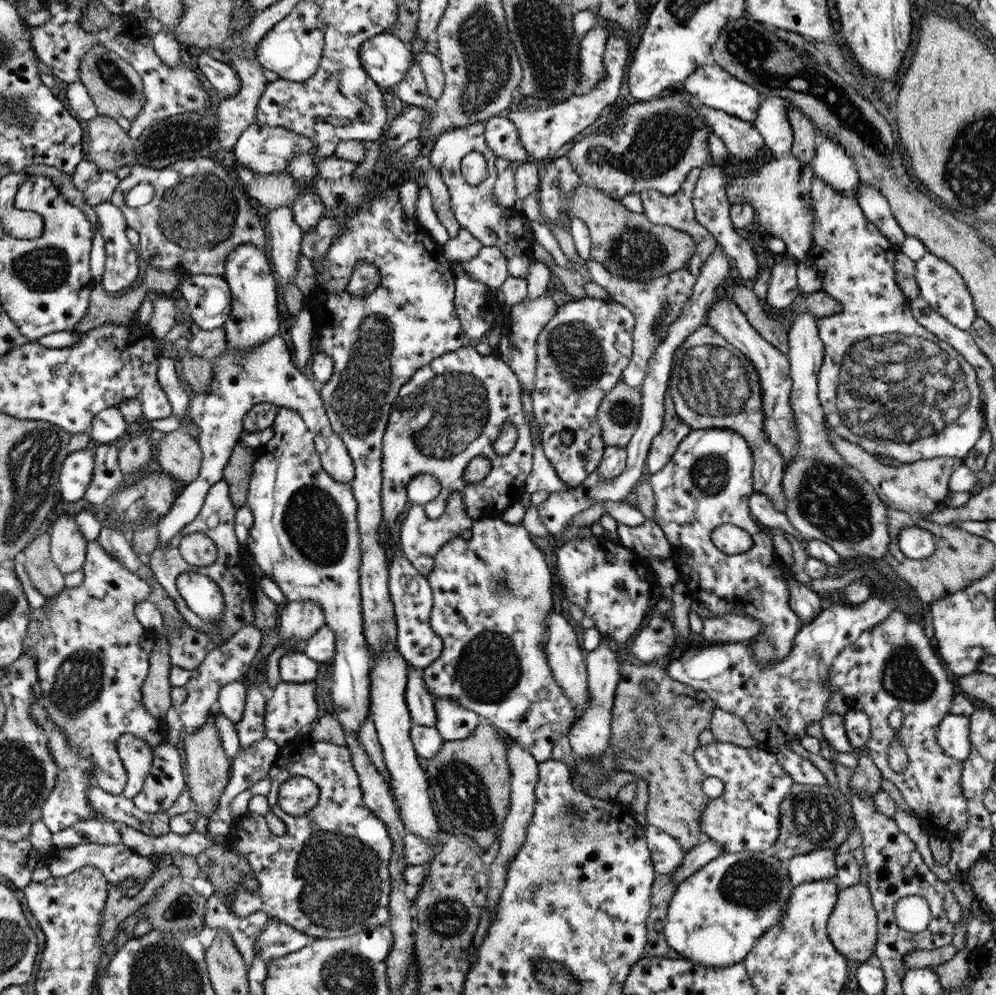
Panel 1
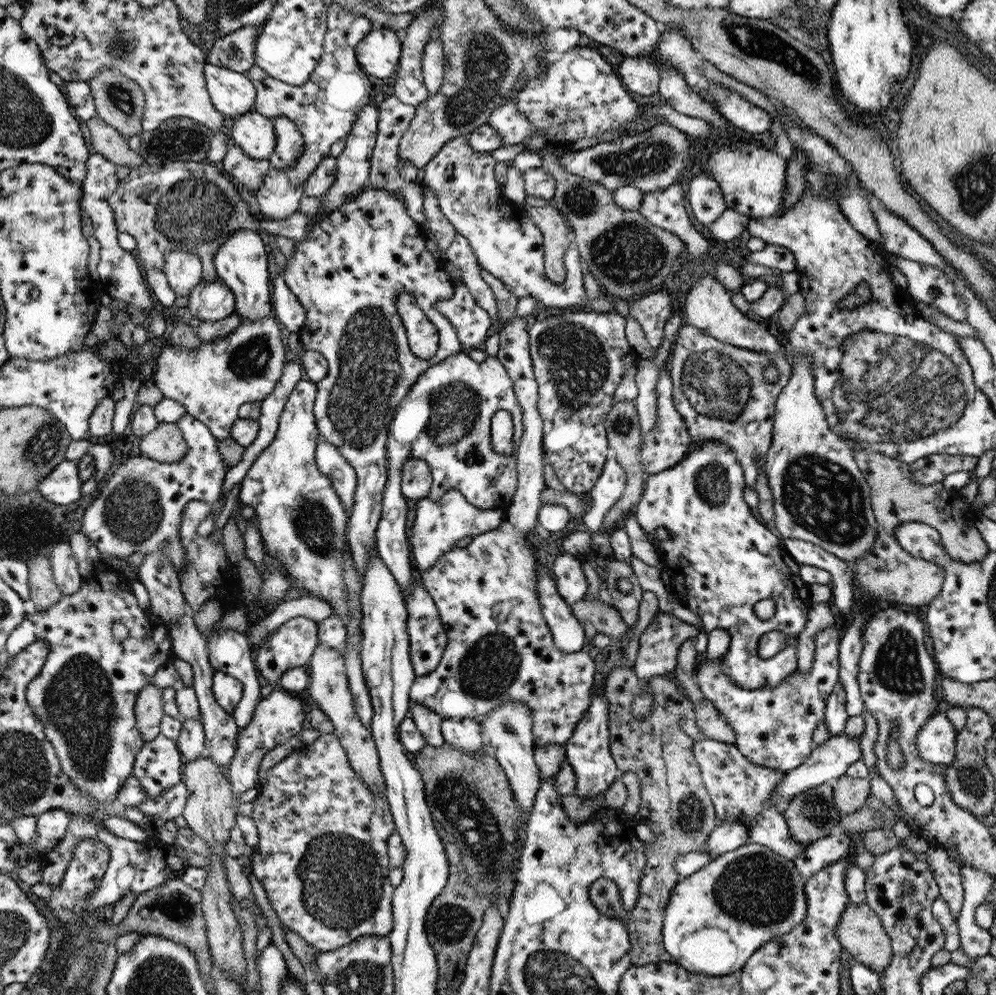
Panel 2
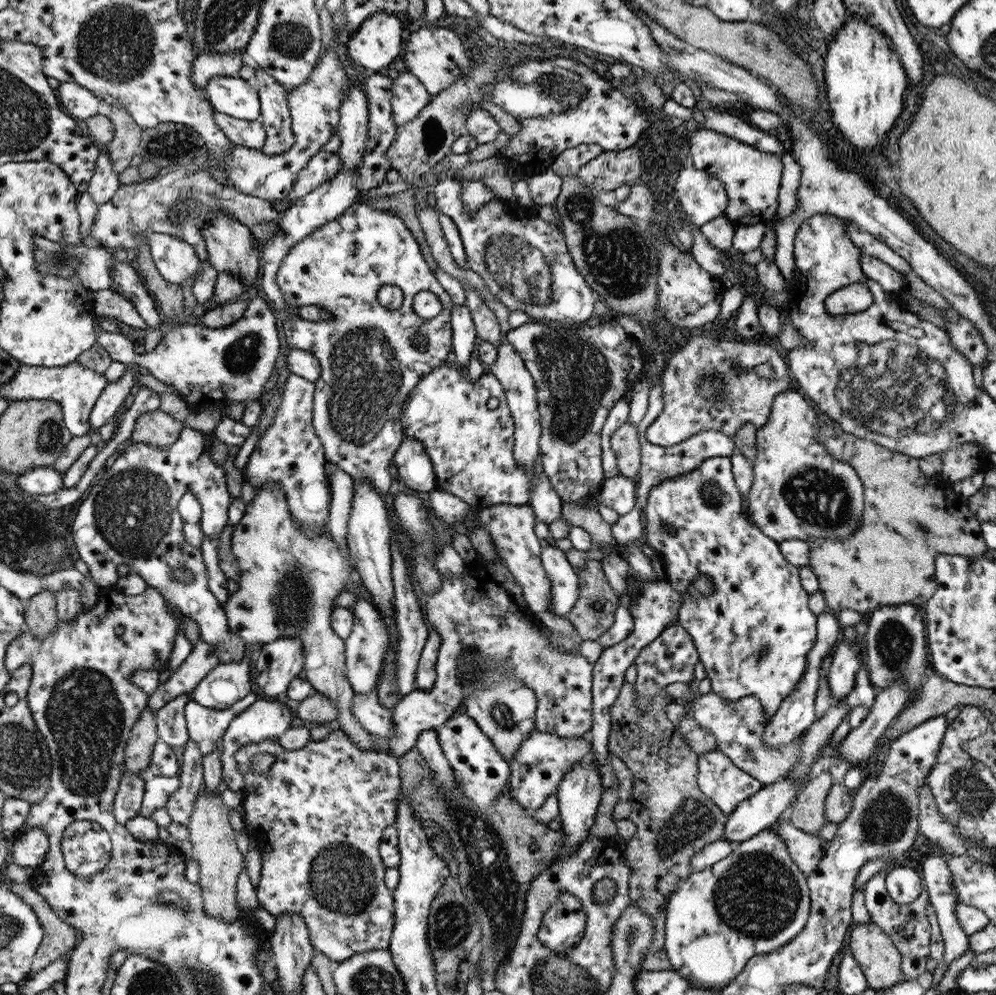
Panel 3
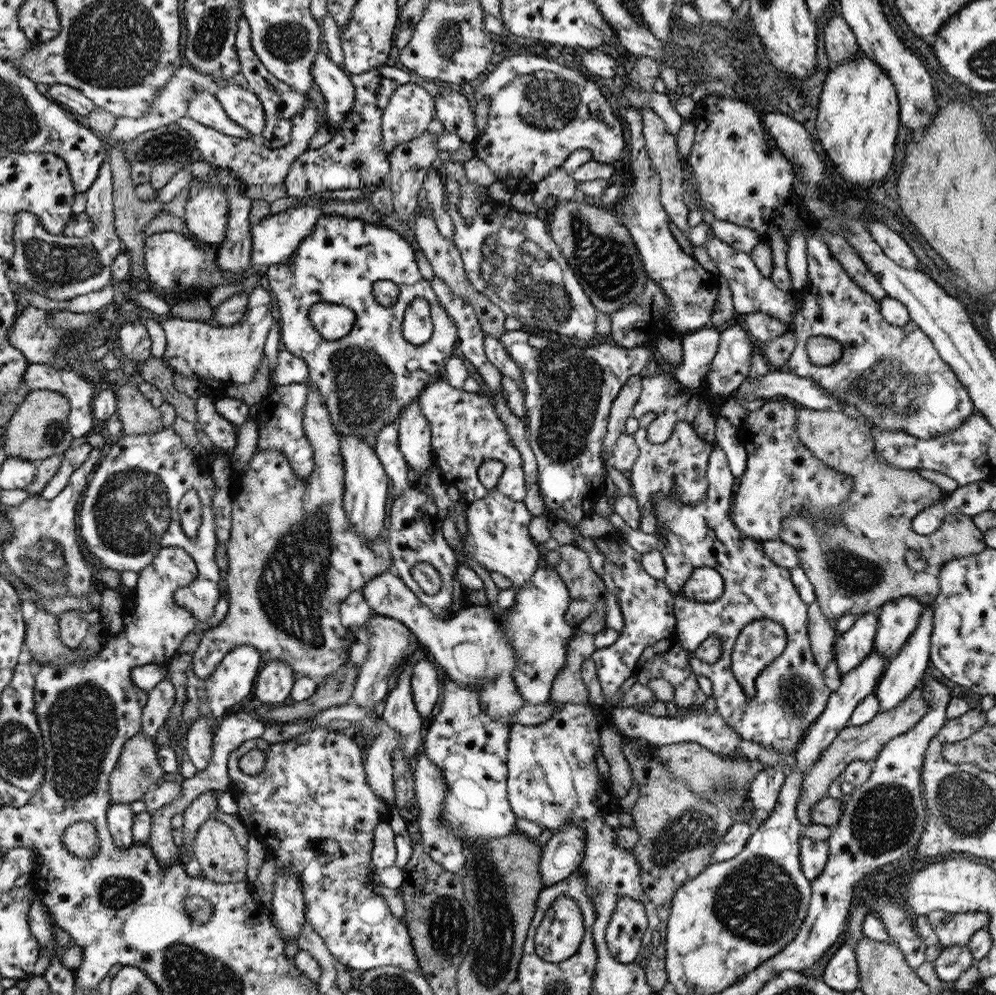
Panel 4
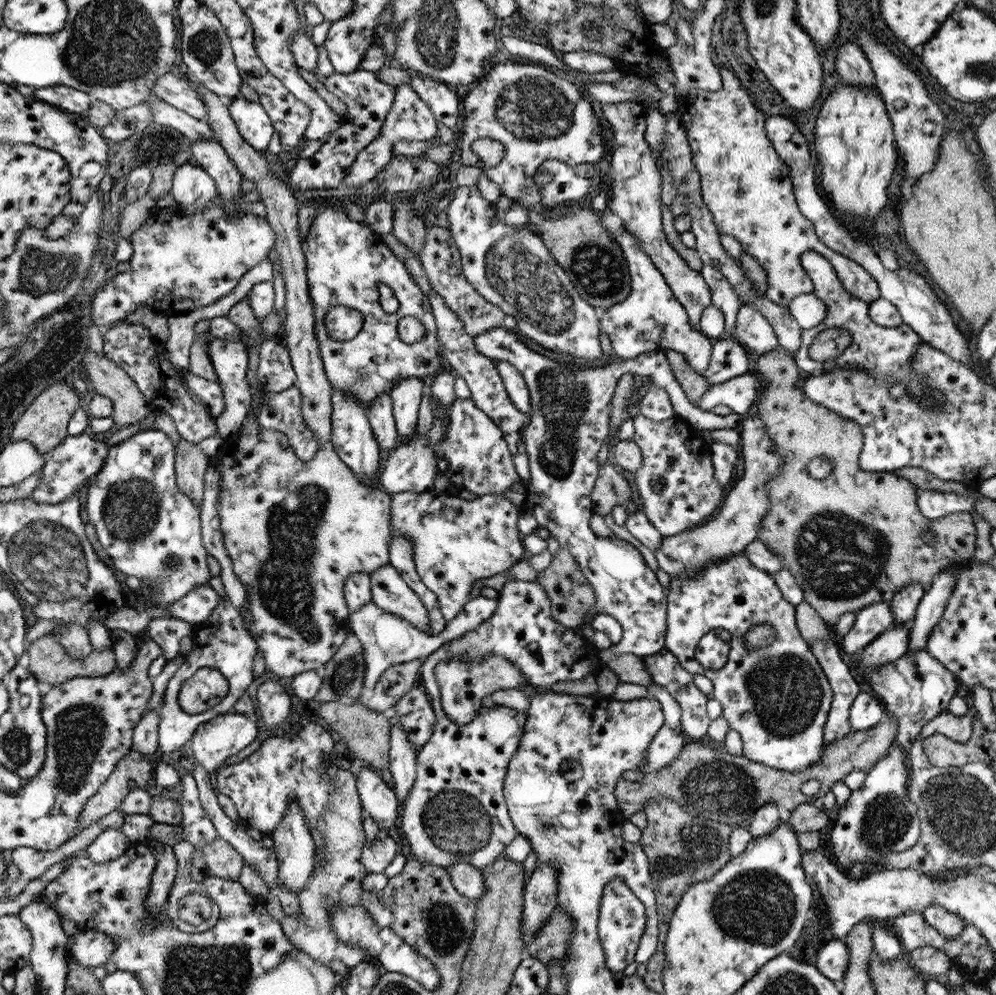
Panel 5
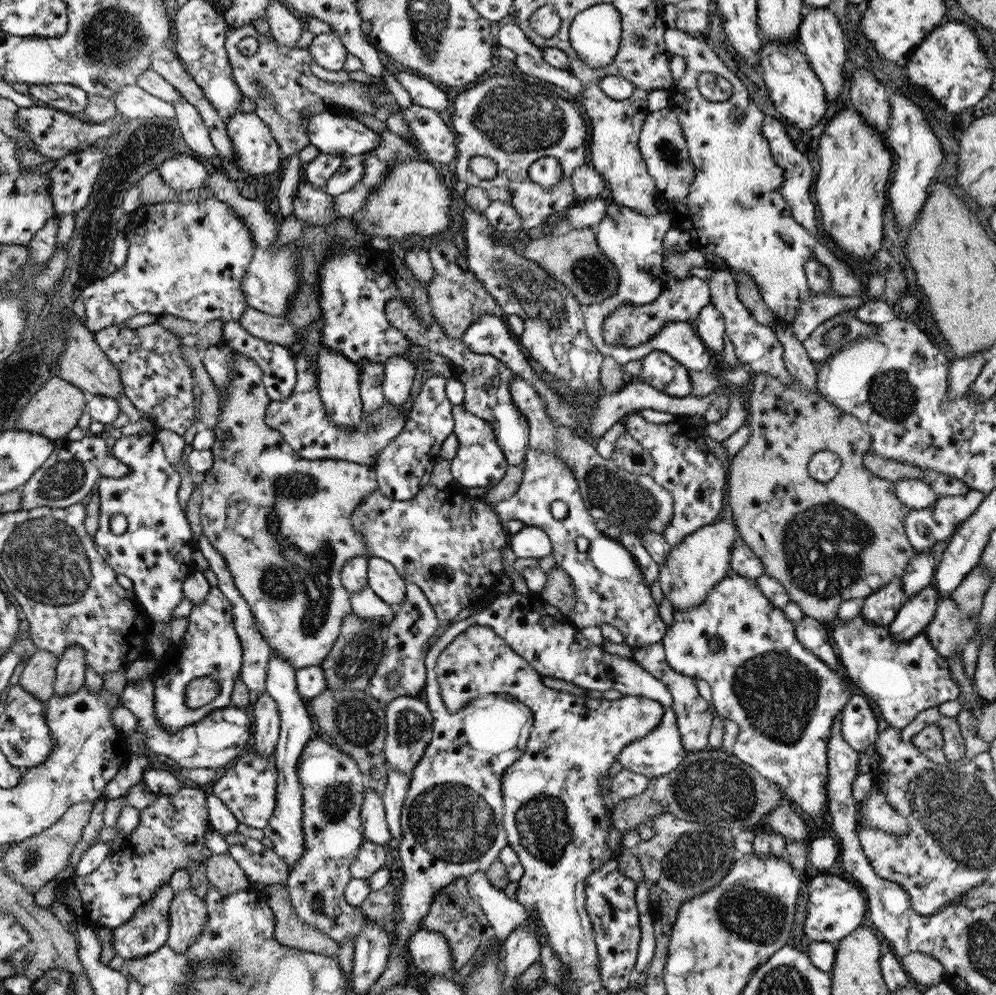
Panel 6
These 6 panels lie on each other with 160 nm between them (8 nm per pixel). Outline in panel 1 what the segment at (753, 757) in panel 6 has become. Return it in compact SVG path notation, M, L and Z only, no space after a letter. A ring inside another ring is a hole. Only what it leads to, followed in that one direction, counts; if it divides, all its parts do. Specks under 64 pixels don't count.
M691 429L686 435L686 438L683 438L682 442L678 445L676 452L668 461L668 464L664 466L662 470L659 470L650 476L650 484L652 485L652 490L654 491L656 499L655 514L653 515L652 520L656 521L656 524L664 531L665 537L671 544L671 559L675 562L676 568L680 571L679 581L687 586L688 592L696 601L703 602L706 605L706 608L709 608L712 612L717 614L716 617L721 617L730 613L740 613L741 615L757 618L763 622L763 630L761 630L761 633L757 634L752 640L748 640L747 642L753 648L757 663L760 663L761 667L767 667L768 665L773 665L774 663L781 661L788 654L788 651L793 645L794 635L803 624L789 605L790 595L787 582L795 579L791 574L790 565L782 564L780 559L778 559L773 548L772 537L767 536L764 527L754 518L749 508L749 500L754 493L753 464L753 452L748 441L744 437L741 437L736 431L730 429ZM721 524L733 524L734 526L738 526L738 528L746 530L754 541L752 548L740 555L727 555L725 552L716 548L716 545L712 542L711 534L712 531Z

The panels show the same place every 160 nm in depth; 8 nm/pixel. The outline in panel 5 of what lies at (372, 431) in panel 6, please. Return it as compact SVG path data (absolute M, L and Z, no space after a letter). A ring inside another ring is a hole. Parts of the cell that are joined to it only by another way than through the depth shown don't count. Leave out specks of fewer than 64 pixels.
M290 387L277 393L266 393L259 406L257 421L268 430L287 434L296 454L308 462L319 450L319 441L302 415L302 391Z

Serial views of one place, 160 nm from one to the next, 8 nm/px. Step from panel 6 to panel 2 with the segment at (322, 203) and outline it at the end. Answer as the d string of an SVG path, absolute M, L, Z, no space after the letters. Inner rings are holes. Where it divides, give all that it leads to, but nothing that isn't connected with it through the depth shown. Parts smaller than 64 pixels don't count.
M367 187L355 198L334 209L322 222L312 224L304 241L295 243L294 252L286 260L284 277L286 286L304 307L305 320L298 332L302 350L320 352L328 364L328 375L317 383L314 413L319 434L339 448L357 474L354 506L347 542L351 548L359 580L365 579L369 567L369 552L377 545L377 529L383 513L383 494L387 486L387 434L396 410L410 387L430 366L464 351L456 327L436 310L438 301L453 298L453 280L443 269L443 262L432 258L426 251L422 226L407 213L405 202L396 193ZM398 295L412 295L420 310L434 324L439 334L439 348L433 358L418 358L409 347L406 327L396 310Z

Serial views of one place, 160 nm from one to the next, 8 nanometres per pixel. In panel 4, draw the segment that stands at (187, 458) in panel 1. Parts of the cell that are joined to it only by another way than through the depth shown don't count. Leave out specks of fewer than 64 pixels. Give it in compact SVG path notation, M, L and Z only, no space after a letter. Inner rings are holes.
M135 381L116 382L116 396L119 400L116 414L123 424L124 435L154 434L162 426L162 412L152 406L140 392Z

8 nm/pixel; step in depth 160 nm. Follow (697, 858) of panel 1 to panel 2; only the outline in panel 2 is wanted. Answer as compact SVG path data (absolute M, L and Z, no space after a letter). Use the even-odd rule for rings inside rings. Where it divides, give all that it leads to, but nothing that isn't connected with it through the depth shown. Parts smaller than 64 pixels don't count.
M741 820L737 822L722 822L709 834L706 848L702 852L710 853L712 857L737 850L740 846L744 847L748 841L748 829Z

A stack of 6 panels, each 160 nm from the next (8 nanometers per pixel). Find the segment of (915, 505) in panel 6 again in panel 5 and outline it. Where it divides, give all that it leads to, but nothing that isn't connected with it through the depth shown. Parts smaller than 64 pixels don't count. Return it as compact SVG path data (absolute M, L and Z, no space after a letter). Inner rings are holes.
M978 489L972 491L972 494L959 495L936 490L919 490L916 501L918 510L922 516L930 520L938 520L938 518L944 518L944 516L956 512L972 514L974 513L974 505L979 500L977 491L980 493Z

